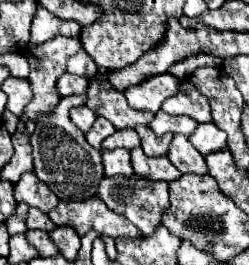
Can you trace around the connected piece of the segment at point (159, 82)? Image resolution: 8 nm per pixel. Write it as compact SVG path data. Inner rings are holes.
M161 74L161 76L151 76L149 80L135 84L133 88L125 88L125 96L131 108L155 114L161 110L161 104L177 92L177 88L179 88L179 78L171 74Z

